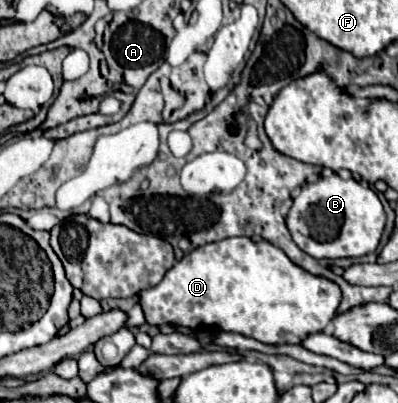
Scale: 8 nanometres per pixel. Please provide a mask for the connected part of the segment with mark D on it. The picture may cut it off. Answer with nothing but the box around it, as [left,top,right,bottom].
[139,238,341,344]

